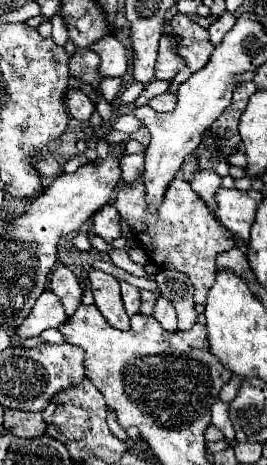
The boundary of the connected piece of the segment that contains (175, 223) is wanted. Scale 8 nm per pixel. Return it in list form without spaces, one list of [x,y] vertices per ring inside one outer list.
[[[142,174],[132,184],[122,184],[116,190],[116,210],[120,212],[122,220],[130,224],[132,234],[142,246],[142,250],[148,254],[148,260],[154,262],[158,268],[170,268],[188,274],[194,286],[194,302],[204,304],[208,290],[214,284],[214,276],[218,272],[216,254],[234,248],[234,240],[224,232],[224,228],[216,222],[204,200],[200,200],[200,196],[192,192],[186,180],[176,176],[170,182],[156,212],[148,212],[144,190],[146,188]]]

